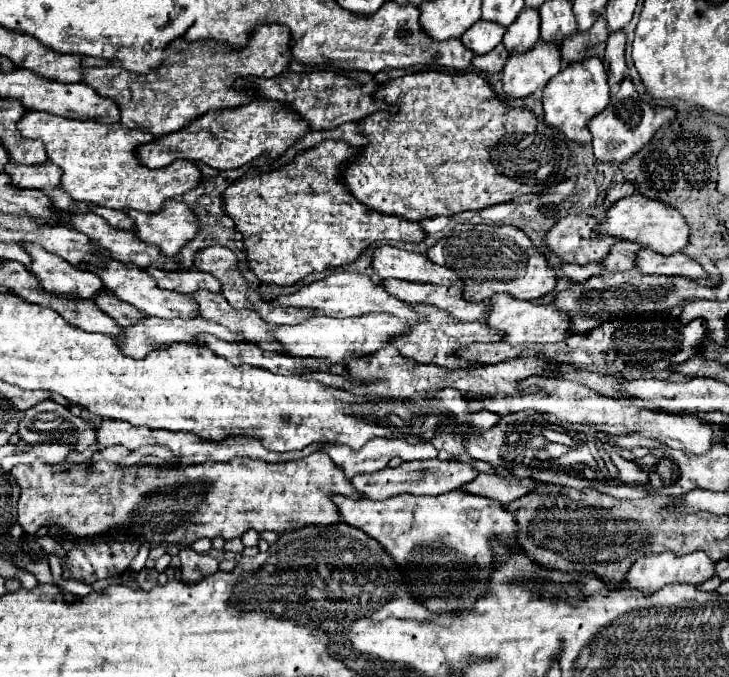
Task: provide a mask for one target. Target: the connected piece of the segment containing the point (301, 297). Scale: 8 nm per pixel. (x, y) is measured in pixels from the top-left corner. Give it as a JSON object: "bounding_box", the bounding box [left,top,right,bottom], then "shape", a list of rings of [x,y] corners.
{"bounding_box":[275,273,419,321],"shape":[[[333,273],[321,281],[301,287],[301,291],[297,291],[293,295],[275,299],[275,303],[285,305],[285,307],[289,307],[289,305],[291,307],[309,307],[315,311],[323,311],[327,317],[359,317],[359,315],[369,315],[369,313],[389,313],[395,317],[419,321],[419,315],[411,309],[411,305],[389,295],[385,291],[385,287],[381,285],[381,281],[375,281],[369,275],[357,275],[357,273]]]}

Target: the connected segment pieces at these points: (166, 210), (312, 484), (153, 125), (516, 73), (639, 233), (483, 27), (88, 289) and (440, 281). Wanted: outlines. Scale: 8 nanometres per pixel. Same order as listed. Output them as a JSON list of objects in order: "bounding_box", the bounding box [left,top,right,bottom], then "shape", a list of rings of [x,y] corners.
[{"bounding_box":[129,199,199,257],"shape":[[[167,199],[157,213],[129,213],[137,223],[135,235],[145,243],[157,243],[169,257],[175,257],[199,233],[199,219],[183,201]]]},{"bounding_box":[11,453,361,545],"shape":[[[311,453],[297,461],[285,463],[265,463],[259,459],[237,457],[227,463],[205,461],[189,467],[117,467],[107,461],[73,465],[47,465],[47,463],[31,463],[31,465],[15,465],[11,469],[17,485],[21,487],[19,505],[17,505],[17,521],[21,523],[25,533],[35,533],[45,525],[57,525],[71,537],[99,537],[109,533],[111,529],[129,531],[127,537],[137,537],[149,543],[177,543],[191,545],[203,537],[223,537],[235,539],[245,531],[255,529],[263,531],[295,531],[307,525],[335,525],[341,523],[341,515],[337,505],[331,501],[331,495],[339,493],[345,497],[361,499],[361,495],[353,489],[351,481],[345,473],[333,463],[333,459],[325,453]]]},{"bounding_box":[85,25,291,135],"shape":[[[259,25],[251,31],[245,47],[235,49],[229,43],[211,39],[173,41],[163,57],[163,65],[147,75],[119,73],[115,77],[93,77],[85,73],[85,83],[111,97],[121,107],[121,123],[129,129],[141,129],[151,135],[177,133],[189,127],[191,121],[211,111],[233,109],[253,101],[253,95],[235,89],[239,77],[275,77],[289,65],[291,31],[285,25]]]},{"bounding_box":[503,39,561,97],"shape":[[[539,39],[527,53],[507,57],[503,69],[503,93],[509,97],[527,97],[543,89],[547,81],[561,71],[559,43]]]},{"bounding_box":[597,195,689,255],"shape":[[[629,195],[621,201],[617,201],[609,211],[607,217],[601,221],[601,225],[597,227],[597,231],[611,235],[611,237],[621,237],[627,241],[635,241],[641,243],[643,247],[649,247],[661,255],[671,255],[681,251],[687,243],[689,243],[689,223],[685,221],[685,217],[655,199],[649,199],[645,195]]]},{"bounding_box":[461,21,505,55],"shape":[[[477,21],[475,25],[471,25],[461,41],[465,47],[469,47],[471,51],[475,51],[477,55],[485,55],[487,51],[491,51],[497,43],[501,43],[503,39],[503,33],[505,33],[505,27],[501,27],[499,23],[493,23],[493,21]]]},{"bounding_box":[23,243,105,299],"shape":[[[31,243],[23,247],[33,257],[29,269],[43,283],[45,291],[63,295],[67,299],[93,299],[95,295],[105,291],[105,285],[97,273],[73,267],[65,263],[65,259],[45,251],[43,247]]]},{"bounding_box":[373,245,463,285],"shape":[[[383,245],[375,251],[373,269],[379,279],[401,279],[411,283],[433,283],[433,285],[463,285],[455,271],[431,263],[421,253],[411,253],[391,245]]]}]

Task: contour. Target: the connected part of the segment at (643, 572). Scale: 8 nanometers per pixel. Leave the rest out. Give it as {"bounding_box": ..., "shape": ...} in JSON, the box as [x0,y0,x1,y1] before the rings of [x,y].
{"bounding_box":[623,551,713,595],"shape":[[[695,551],[689,555],[669,555],[669,553],[659,553],[659,555],[645,555],[641,559],[637,559],[631,569],[627,571],[627,575],[623,577],[623,589],[639,589],[643,595],[653,595],[655,591],[659,591],[663,585],[669,583],[691,583],[691,585],[699,585],[707,579],[713,577],[713,561],[707,559],[707,555],[703,551]]]}

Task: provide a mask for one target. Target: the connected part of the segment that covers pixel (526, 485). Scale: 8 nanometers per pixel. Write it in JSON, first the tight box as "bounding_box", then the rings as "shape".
{"bounding_box":[465,473,537,505],"shape":[[[479,473],[479,477],[469,483],[469,487],[465,487],[465,491],[473,493],[473,495],[481,495],[481,497],[489,497],[489,499],[497,499],[503,505],[509,505],[511,501],[531,493],[537,487],[537,481],[533,477],[515,477],[515,475],[487,475],[487,473]]]}

